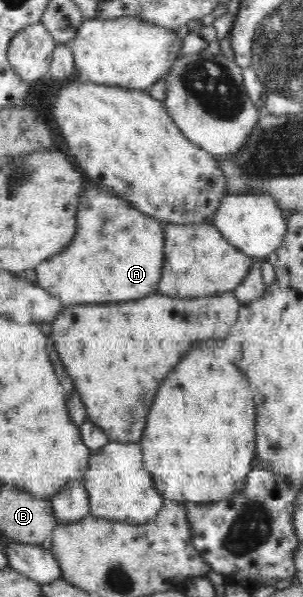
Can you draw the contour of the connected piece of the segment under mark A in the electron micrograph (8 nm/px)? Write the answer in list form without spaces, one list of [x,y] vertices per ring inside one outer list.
[[[91,184],[81,194],[81,217],[77,217],[73,245],[42,261],[35,268],[36,285],[57,297],[63,305],[113,304],[133,301],[157,291],[164,269],[164,230],[159,220],[133,208],[111,190]]]

